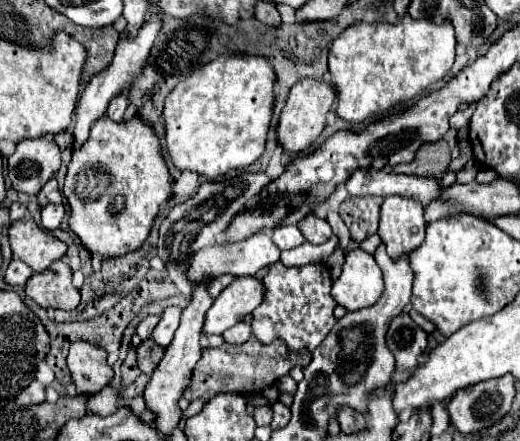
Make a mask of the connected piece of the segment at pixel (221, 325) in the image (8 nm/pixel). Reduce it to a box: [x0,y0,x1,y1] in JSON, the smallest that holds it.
[203,276,263,334]

